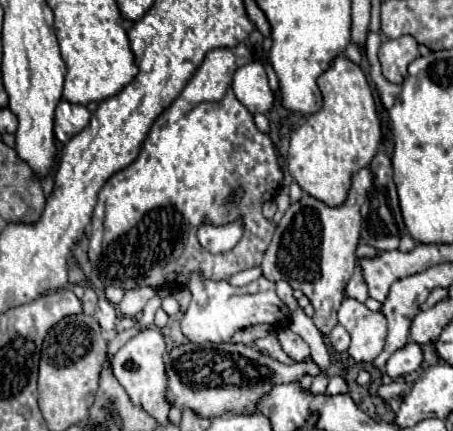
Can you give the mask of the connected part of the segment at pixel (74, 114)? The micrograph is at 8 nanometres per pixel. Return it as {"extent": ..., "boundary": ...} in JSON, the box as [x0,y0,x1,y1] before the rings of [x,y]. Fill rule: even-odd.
{"extent":[54,99,90,143],"boundary":[[[62,99],[56,107],[56,119],[54,119],[54,135],[60,143],[66,143],[72,135],[80,133],[90,121],[90,113],[84,105],[72,105],[66,99]]]}

